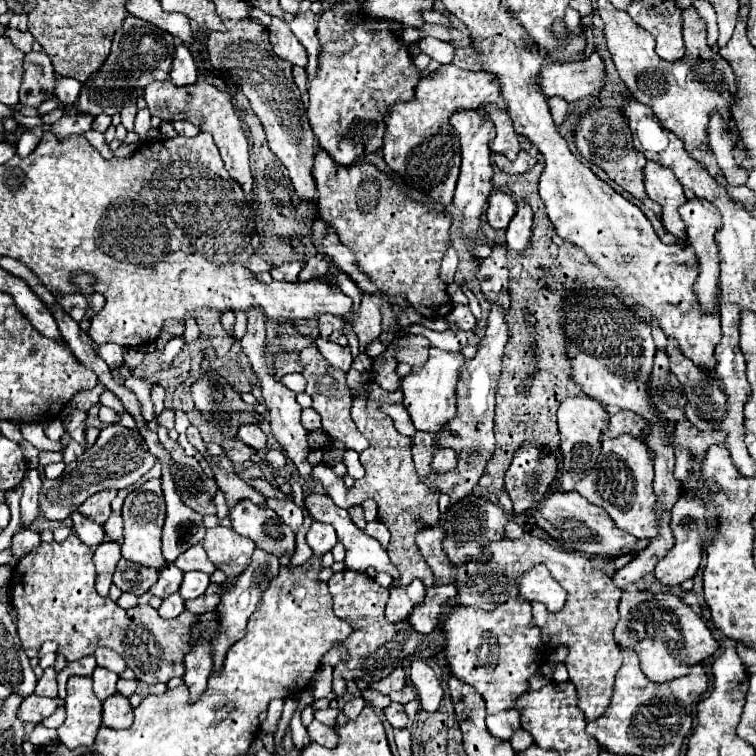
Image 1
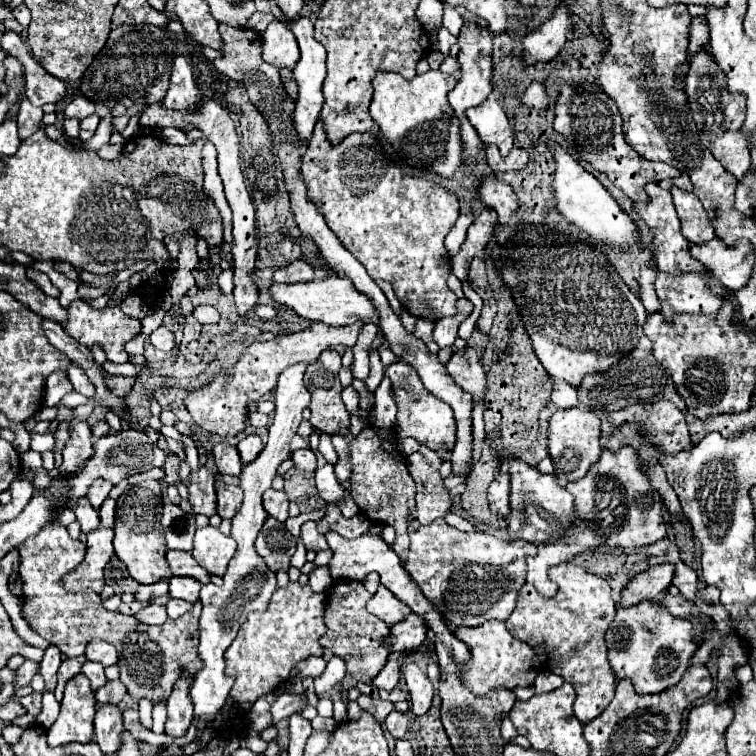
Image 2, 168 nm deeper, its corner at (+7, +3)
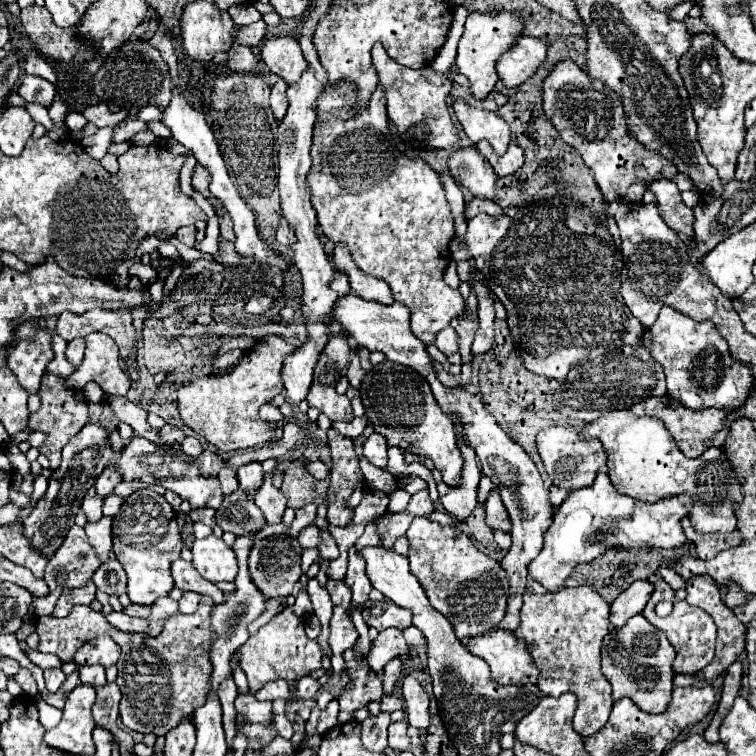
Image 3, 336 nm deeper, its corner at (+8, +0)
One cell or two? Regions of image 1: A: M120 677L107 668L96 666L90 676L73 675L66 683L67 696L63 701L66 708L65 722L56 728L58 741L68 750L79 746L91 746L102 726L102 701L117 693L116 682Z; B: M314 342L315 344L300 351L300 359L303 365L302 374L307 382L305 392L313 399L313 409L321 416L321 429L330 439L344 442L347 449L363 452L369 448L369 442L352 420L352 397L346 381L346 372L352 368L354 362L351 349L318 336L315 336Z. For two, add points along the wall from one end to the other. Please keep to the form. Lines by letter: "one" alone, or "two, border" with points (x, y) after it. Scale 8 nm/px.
A: two, border (90, 677), (92, 692), (102, 700)
B: two, border (315, 343), (318, 351), (324, 357), (335, 367), (339, 367), (345, 372)

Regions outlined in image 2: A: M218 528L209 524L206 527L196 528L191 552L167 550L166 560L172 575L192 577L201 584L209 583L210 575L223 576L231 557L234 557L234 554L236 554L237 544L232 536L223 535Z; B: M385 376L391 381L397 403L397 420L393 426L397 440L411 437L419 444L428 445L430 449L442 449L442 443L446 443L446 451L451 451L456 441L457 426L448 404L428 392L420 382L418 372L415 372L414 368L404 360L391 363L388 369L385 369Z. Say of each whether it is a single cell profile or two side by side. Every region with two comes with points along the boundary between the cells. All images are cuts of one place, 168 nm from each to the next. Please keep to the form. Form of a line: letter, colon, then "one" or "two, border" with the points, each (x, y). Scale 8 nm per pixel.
A: two, border (191, 551), (191, 555), (211, 574)
B: one

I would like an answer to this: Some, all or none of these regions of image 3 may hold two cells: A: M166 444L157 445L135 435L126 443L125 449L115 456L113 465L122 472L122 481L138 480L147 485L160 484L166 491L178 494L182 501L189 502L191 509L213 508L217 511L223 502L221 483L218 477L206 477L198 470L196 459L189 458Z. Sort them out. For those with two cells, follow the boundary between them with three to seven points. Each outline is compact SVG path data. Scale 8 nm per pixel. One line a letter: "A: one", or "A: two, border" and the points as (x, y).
A: one

